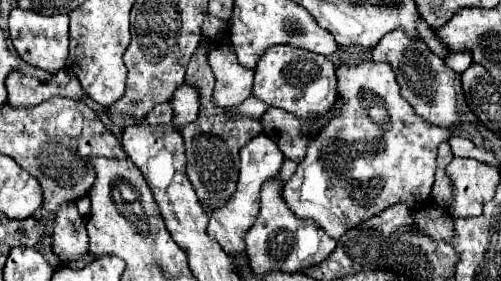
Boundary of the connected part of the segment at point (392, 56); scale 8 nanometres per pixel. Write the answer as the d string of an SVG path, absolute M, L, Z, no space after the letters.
M389 33L385 35L377 47L373 49L373 61L383 61L393 67L397 73L397 83L401 87L401 97L415 109L419 117L427 123L453 129L463 125L457 111L457 93L455 93L455 71L447 67L443 59L433 55L425 41L409 41L405 33Z

